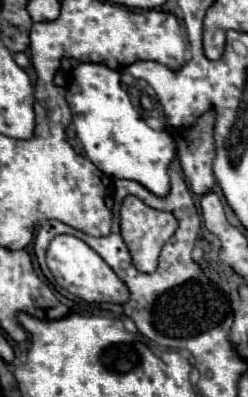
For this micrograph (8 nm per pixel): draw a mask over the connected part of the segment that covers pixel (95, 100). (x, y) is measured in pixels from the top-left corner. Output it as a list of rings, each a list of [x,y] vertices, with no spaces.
[[[79,64],[67,88],[67,104],[73,114],[73,126],[85,148],[87,158],[113,178],[127,178],[143,184],[157,196],[169,192],[169,162],[175,158],[175,142],[165,130],[151,130],[131,106],[127,92],[119,82],[121,74],[103,64]]]

